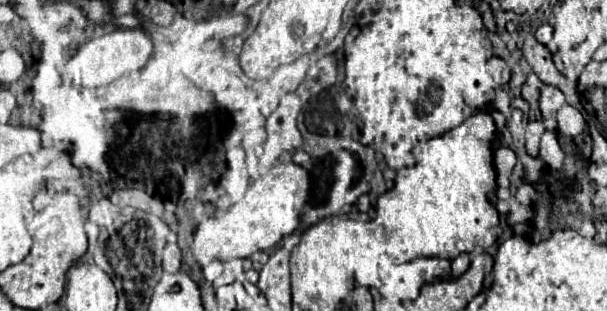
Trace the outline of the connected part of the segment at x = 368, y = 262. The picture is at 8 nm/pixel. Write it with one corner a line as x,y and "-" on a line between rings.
476,113
464,119
456,129
444,133
444,137
432,137
416,145
416,165
400,169
394,181
394,189
378,197
376,217
368,223
344,219
336,225
336,239
342,249
348,253
354,265
354,279
362,287
380,287
386,271
396,263
406,263
416,257
440,257
450,261
456,255
470,253
486,241
494,241
500,235
498,213
488,205
486,193
496,189
496,171
494,171
494,143
496,127
488,113

